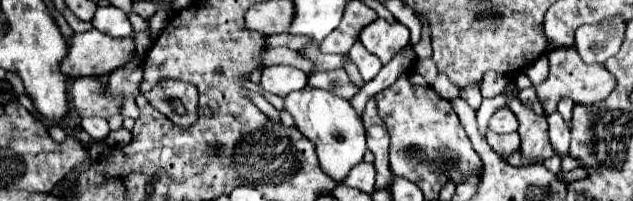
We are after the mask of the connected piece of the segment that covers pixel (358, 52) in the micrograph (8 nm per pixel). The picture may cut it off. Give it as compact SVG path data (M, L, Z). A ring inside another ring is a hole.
M354 43L354 47L352 47L352 51L348 53L348 57L358 65L358 71L360 71L360 75L362 75L362 79L368 83L368 81L372 81L376 75L378 75L378 71L382 69L382 63L380 63L380 59L376 59L374 55L370 55L366 49L364 49L364 45L362 43Z

